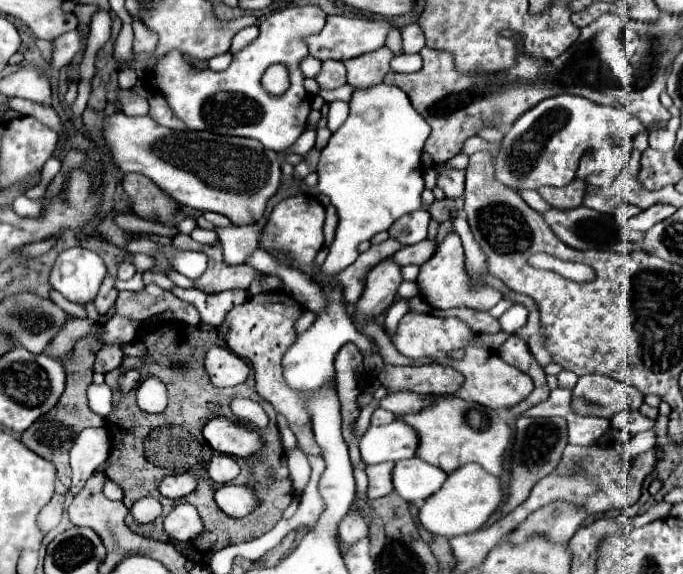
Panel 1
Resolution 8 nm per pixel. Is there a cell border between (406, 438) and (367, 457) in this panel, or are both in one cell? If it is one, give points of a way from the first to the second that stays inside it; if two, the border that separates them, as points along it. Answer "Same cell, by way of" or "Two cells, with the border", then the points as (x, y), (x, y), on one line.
Same cell, by way of (386, 443)

